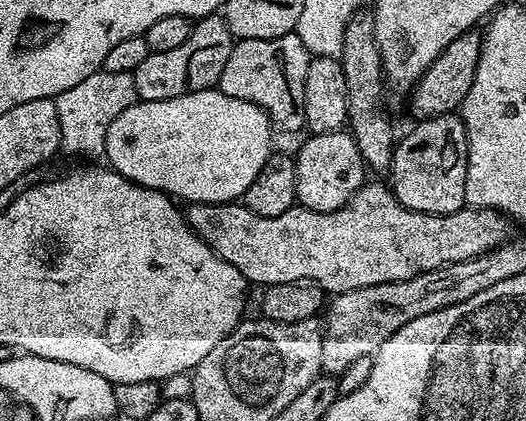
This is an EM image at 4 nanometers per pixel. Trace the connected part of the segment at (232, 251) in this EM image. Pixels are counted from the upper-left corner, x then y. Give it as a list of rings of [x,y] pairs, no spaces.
[[[364,183],[356,191],[356,195],[352,195],[352,199],[344,203],[344,207],[331,213],[295,207],[284,211],[284,215],[261,217],[242,203],[217,205],[199,201],[187,204],[184,212],[191,231],[201,241],[208,243],[208,247],[212,247],[212,251],[216,251],[216,255],[224,259],[224,263],[232,263],[232,267],[236,267],[236,271],[240,271],[247,282],[254,284],[255,281],[258,287],[265,287],[276,283],[311,281],[330,295],[380,283],[407,281],[424,271],[467,261],[507,244],[507,218],[495,209],[464,207],[448,215],[421,213],[398,202],[389,184],[370,184]]]

